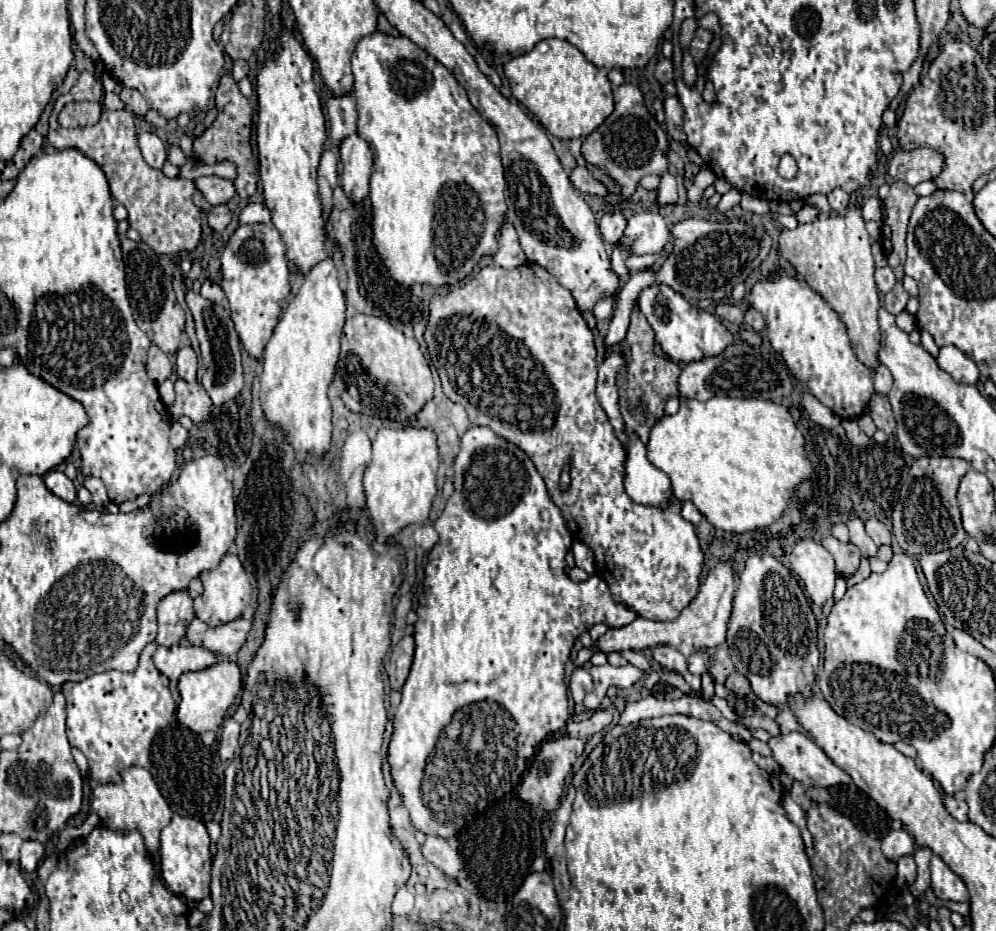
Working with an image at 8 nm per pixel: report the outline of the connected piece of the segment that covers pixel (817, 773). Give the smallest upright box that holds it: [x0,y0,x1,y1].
[769,731,849,787]

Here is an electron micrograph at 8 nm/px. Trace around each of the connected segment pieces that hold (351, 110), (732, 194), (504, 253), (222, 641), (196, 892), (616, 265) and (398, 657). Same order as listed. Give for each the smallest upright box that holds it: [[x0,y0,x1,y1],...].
[[325,93,357,146],[716,188,741,213],[493,221,527,269],[185,617,251,659],[161,815,211,901],[613,241,629,281],[387,635,415,691]]

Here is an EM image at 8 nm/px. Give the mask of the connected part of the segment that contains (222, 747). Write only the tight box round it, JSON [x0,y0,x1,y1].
[219,719,239,761]

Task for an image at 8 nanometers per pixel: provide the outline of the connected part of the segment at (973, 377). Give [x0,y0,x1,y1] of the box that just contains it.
[935,345,979,385]

